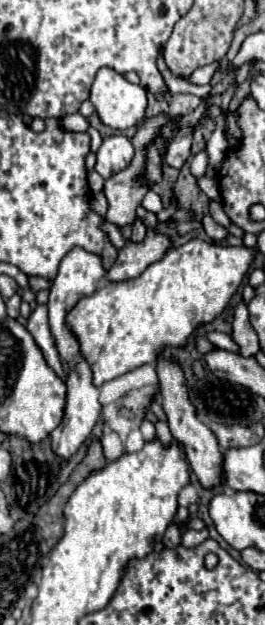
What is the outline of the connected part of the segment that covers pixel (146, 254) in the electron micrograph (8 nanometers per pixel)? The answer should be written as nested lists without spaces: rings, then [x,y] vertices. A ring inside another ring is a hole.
[[[148,231],[146,237],[138,243],[128,241],[124,249],[120,249],[120,255],[114,263],[114,267],[108,271],[110,281],[126,281],[138,277],[148,265],[160,261],[164,253],[172,247],[172,239],[162,233]]]

